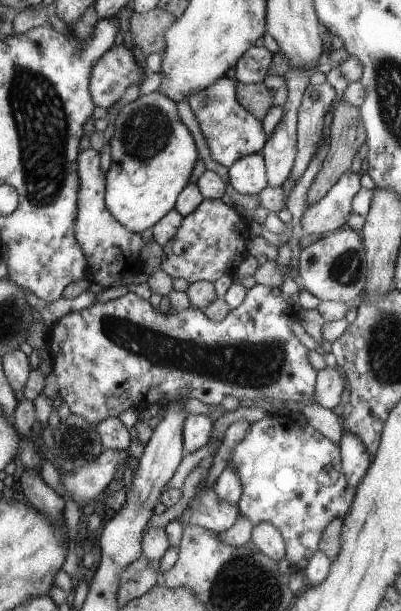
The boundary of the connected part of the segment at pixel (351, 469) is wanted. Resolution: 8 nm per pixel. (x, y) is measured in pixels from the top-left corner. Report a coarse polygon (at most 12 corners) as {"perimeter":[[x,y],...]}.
{"perimeter":[[343,430],[339,454],[347,483],[356,488],[371,462],[358,437]]}

